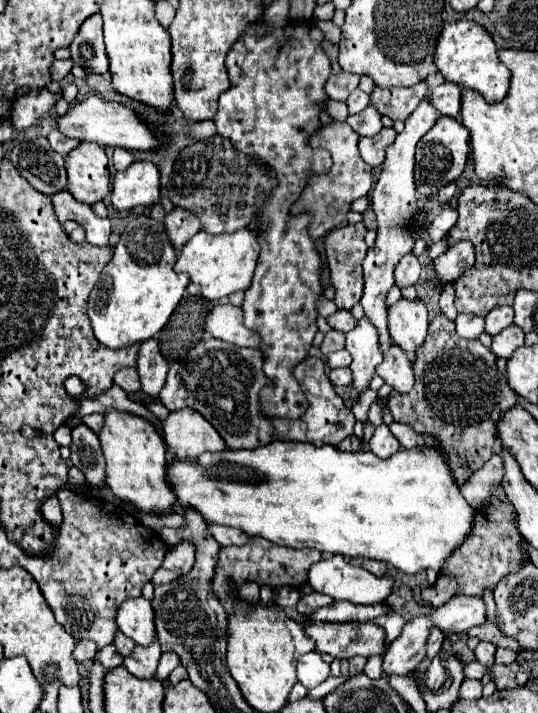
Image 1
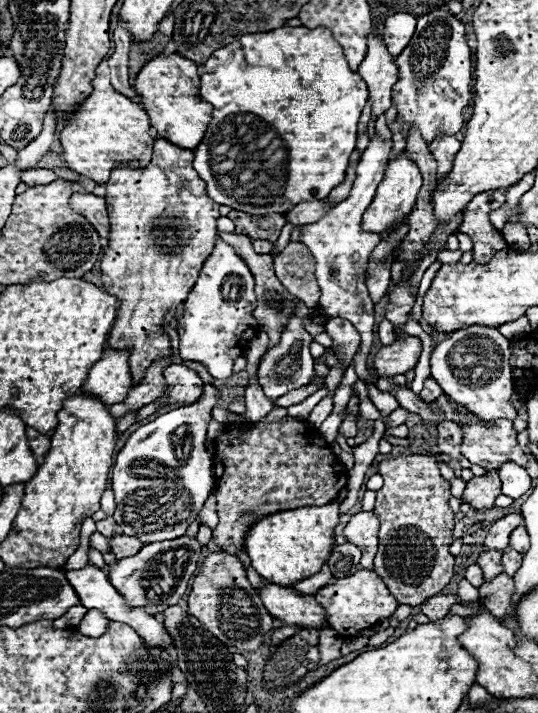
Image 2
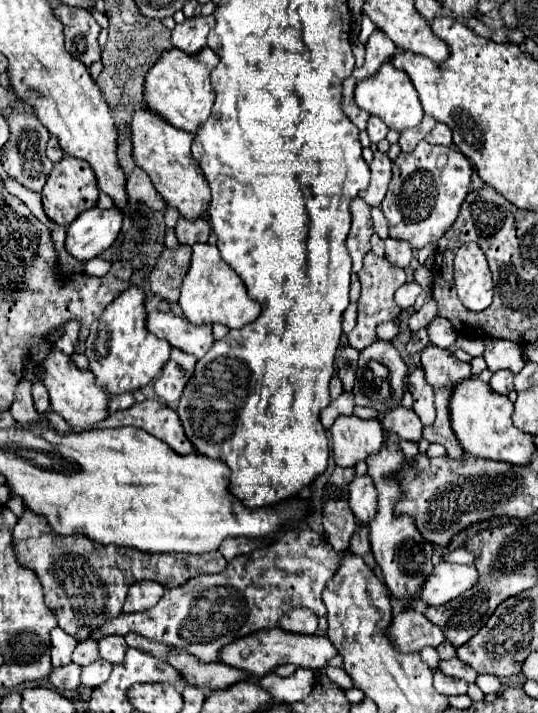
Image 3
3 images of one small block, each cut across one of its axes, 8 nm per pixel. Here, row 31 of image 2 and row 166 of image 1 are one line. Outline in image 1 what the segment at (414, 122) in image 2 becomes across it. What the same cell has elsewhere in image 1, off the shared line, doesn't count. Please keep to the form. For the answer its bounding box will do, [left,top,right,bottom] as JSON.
[414,116,468,196]

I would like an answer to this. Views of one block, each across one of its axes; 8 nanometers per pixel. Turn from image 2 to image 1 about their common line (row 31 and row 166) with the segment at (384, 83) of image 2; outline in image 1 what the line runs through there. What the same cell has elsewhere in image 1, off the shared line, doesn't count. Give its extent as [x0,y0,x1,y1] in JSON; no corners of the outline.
[360,128,396,168]

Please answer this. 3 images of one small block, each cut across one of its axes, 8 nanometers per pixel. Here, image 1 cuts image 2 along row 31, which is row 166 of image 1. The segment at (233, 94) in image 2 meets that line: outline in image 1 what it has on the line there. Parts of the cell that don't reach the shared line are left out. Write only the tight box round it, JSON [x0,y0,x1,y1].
[214,24,332,418]

